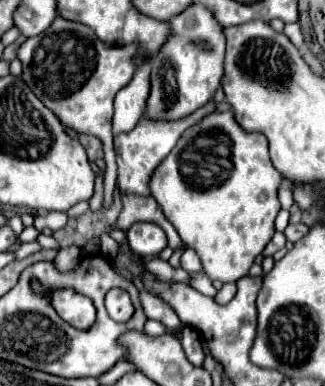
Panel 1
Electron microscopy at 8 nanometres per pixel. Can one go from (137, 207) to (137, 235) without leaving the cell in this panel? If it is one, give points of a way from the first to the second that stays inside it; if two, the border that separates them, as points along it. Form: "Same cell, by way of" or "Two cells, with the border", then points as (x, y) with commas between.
Two cells, with the border (127, 233), (127, 231), (130, 229), (130, 226), (133, 223), (141, 221), (155, 222), (166, 233), (166, 236), (168, 237), (169, 247)

